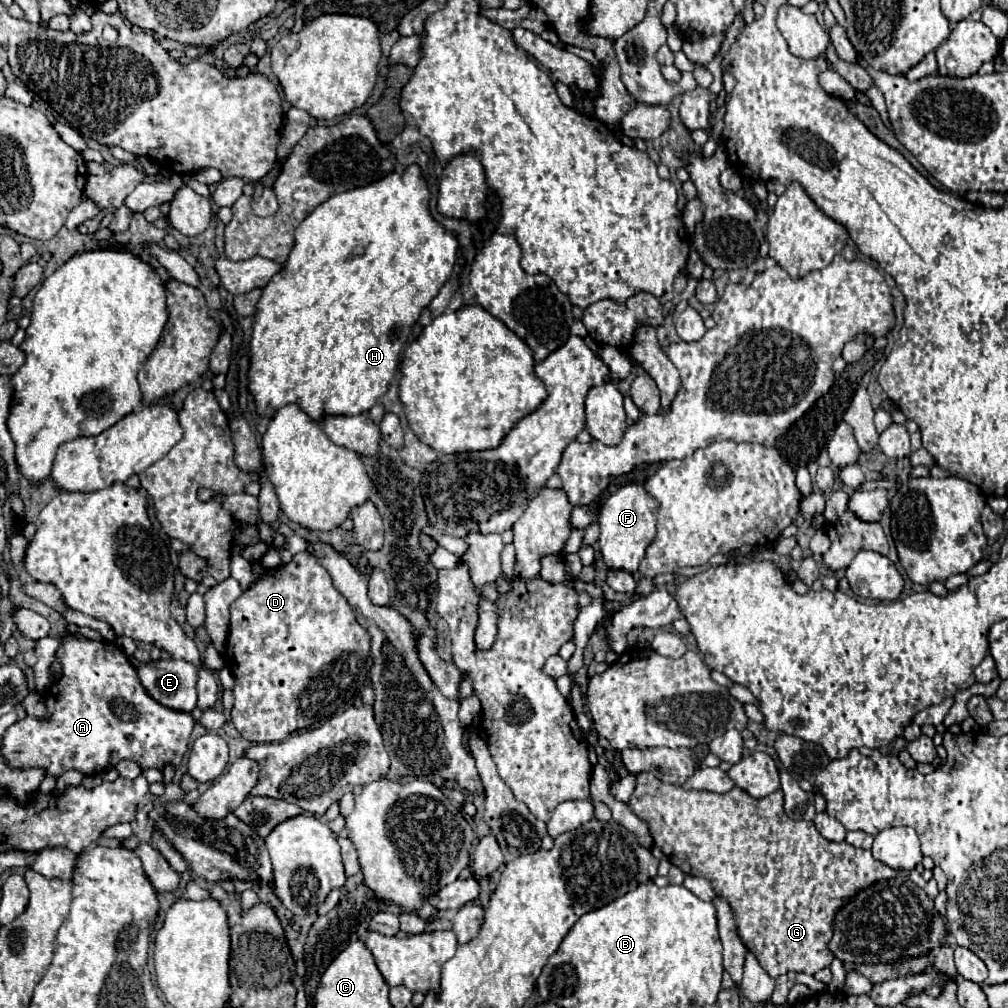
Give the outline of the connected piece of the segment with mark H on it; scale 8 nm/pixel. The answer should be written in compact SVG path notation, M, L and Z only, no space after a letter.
M410 165L404 169L404 173L388 173L384 179L358 187L340 195L332 195L328 201L318 205L314 213L310 213L296 229L296 245L280 273L276 273L268 285L262 291L262 297L256 305L256 315L254 315L254 327L252 327L252 341L250 341L250 369L248 369L248 385L246 389L254 397L256 413L260 417L272 417L280 407L288 403L296 403L312 421L322 423L326 415L360 415L366 413L370 407L378 403L378 399L388 391L390 379L396 375L400 355L404 347L408 345L412 325L418 321L420 311L436 297L440 287L446 283L454 261L456 261L456 251L458 251L458 241L454 235L446 233L442 225L438 225L428 211L428 187L420 175L418 165Z

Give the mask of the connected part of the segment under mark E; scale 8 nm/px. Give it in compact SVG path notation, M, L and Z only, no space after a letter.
M158 659L136 667L146 693L160 705L190 713L196 707L196 667L184 659Z

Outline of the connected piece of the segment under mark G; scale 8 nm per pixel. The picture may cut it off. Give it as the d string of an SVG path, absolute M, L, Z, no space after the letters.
M640 773L636 791L638 793L634 793L628 807L636 817L648 823L654 845L686 875L708 879L716 895L730 903L738 937L774 979L788 971L814 975L816 971L828 967L834 959L828 943L834 933L832 921L838 909L842 909L850 897L868 885L898 875L898 871L876 861L870 851L860 851L846 841L832 843L824 839L812 821L792 821L784 813L782 791L764 799L754 799L740 787L734 787L728 793L684 791L676 785L660 781L652 773Z

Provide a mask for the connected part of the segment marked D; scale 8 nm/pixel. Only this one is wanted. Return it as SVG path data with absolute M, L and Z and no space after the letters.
M296 553L292 557L290 563L280 565L280 569L270 569L264 575L260 575L250 589L246 589L234 603L232 603L232 627L228 633L228 641L226 641L226 649L224 649L224 663L226 667L232 671L232 677L236 681L234 685L234 707L232 707L232 723L236 725L236 729L240 731L240 735L252 743L272 743L272 741L282 741L286 739L290 733L294 733L296 729L306 729L306 727L318 727L322 725L330 715L334 715L338 709L346 707L352 703L352 699L358 695L358 691L366 685L368 681L368 671L372 667L372 655L370 655L370 635L368 631L356 621L352 607L348 605L348 601L344 599L344 595L340 595L340 591L336 591L336 587L332 585L330 575L324 571L324 567L320 567L316 563L316 559L312 559L312 555L308 553Z

